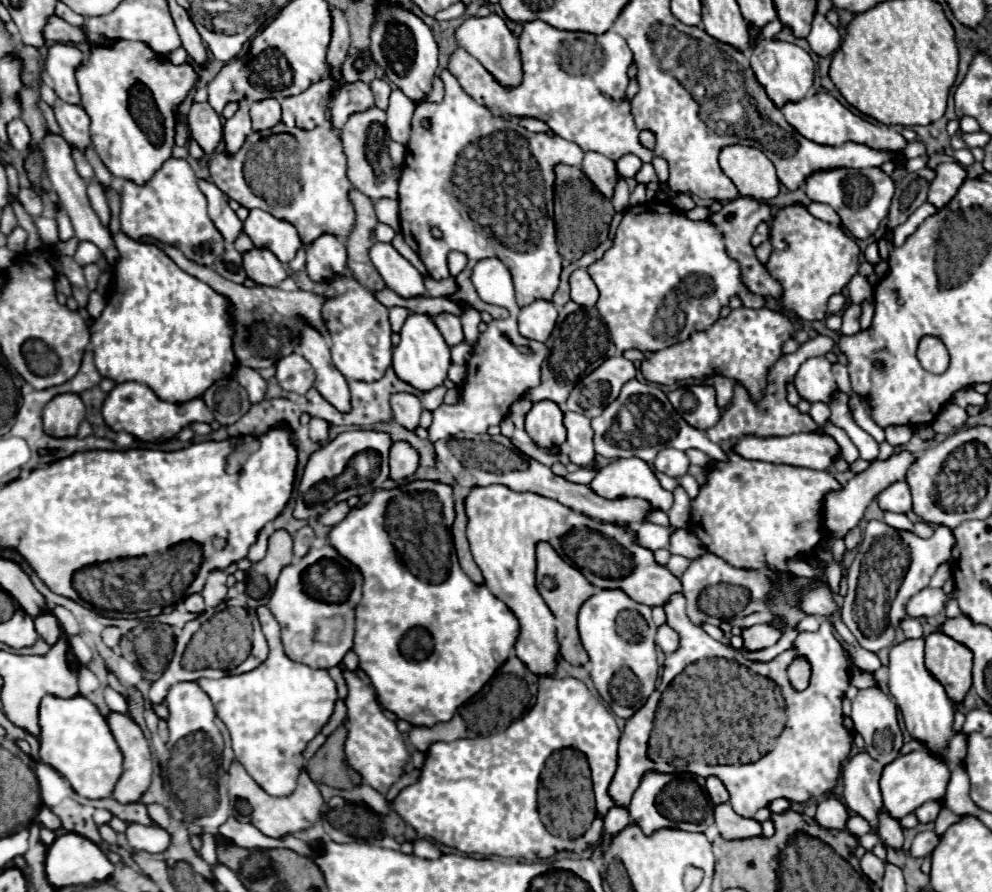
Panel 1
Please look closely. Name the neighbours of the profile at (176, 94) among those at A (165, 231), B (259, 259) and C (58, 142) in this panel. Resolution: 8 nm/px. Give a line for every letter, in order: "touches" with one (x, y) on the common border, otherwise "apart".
A: touches (149, 178)
B: apart
C: apart

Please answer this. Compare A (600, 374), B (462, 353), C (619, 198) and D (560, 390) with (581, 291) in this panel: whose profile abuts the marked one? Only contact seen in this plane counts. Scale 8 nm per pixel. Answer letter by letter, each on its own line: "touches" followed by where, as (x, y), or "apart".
A: apart
B: apart
C: apart
D: touches (581, 305)

